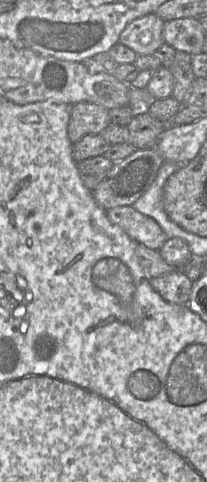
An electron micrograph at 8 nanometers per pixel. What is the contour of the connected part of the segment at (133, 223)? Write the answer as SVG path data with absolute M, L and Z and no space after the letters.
M118 206L106 210L106 215L112 224L120 227L131 239L144 246L159 250L168 240L159 224L133 206Z

